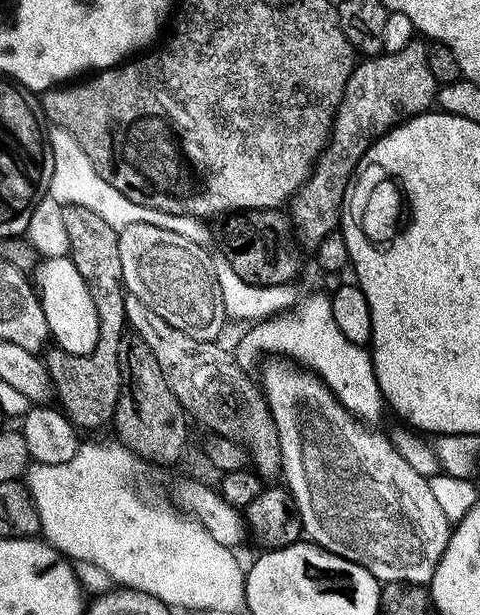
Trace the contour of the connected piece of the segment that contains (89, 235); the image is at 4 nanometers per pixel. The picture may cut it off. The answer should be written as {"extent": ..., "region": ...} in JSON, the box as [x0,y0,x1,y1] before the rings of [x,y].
{"extent":[44,206,128,432],"region":[[[63,206],[62,220],[64,229],[68,233],[70,246],[68,257],[76,265],[76,269],[80,269],[80,277],[86,282],[92,301],[98,306],[98,340],[87,355],[73,355],[67,351],[51,350],[51,355],[45,356],[44,364],[57,406],[62,414],[70,418],[75,427],[86,432],[93,427],[102,427],[105,423],[107,426],[113,420],[116,401],[122,388],[118,346],[123,341],[128,324],[126,308],[123,306],[120,245],[116,228],[108,225],[100,217],[96,217],[92,209]]]}

